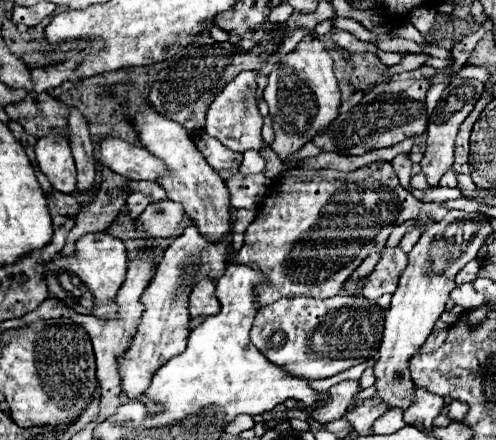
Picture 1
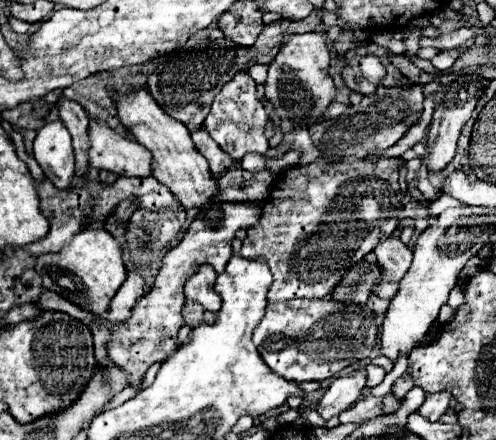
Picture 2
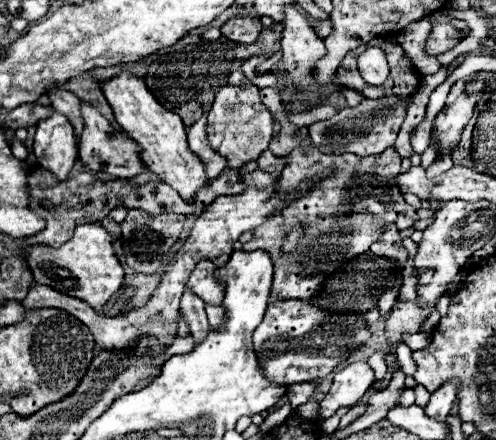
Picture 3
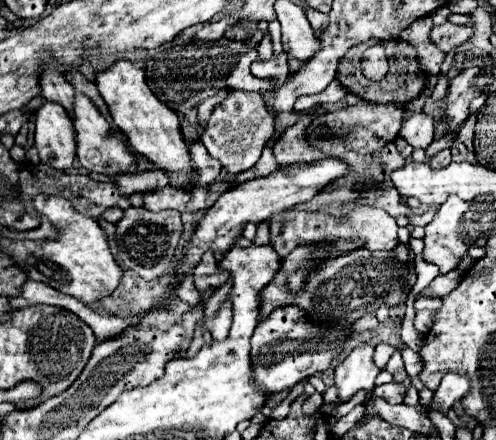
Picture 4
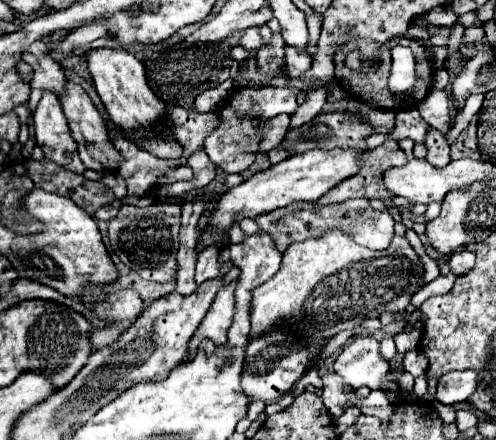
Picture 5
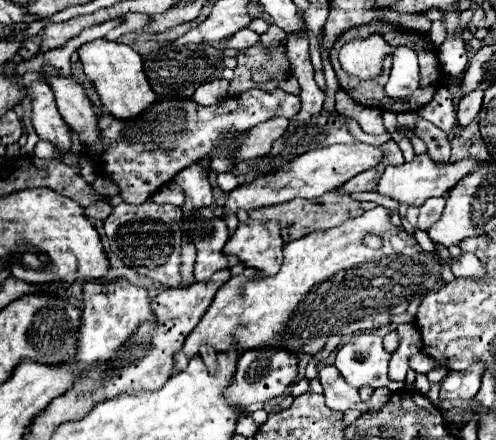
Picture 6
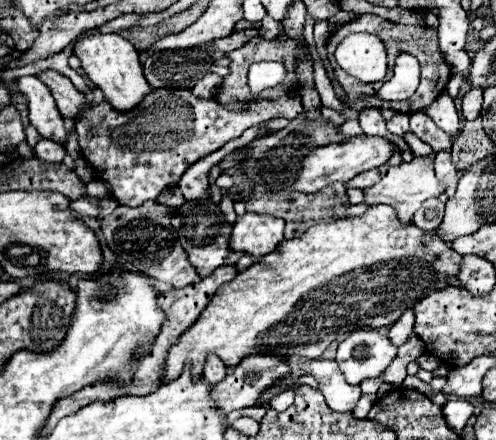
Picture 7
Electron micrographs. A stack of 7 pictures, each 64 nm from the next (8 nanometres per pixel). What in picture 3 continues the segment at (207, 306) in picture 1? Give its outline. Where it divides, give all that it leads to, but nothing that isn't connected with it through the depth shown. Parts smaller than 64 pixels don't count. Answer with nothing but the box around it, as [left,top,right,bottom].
[188,258,224,304]

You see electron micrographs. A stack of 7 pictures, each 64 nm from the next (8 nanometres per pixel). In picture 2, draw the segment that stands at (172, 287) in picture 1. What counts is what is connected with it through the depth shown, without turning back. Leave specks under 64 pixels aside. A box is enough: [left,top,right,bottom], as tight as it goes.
[108,202,264,386]

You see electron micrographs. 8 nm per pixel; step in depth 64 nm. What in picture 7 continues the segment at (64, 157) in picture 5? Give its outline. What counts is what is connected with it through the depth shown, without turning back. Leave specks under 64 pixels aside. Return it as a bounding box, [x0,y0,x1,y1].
[18,76,66,144]

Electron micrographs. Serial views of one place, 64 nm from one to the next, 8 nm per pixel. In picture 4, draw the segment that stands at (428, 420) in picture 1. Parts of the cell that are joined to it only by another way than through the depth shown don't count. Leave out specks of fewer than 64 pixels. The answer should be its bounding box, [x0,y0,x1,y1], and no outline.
[432,374,470,412]

